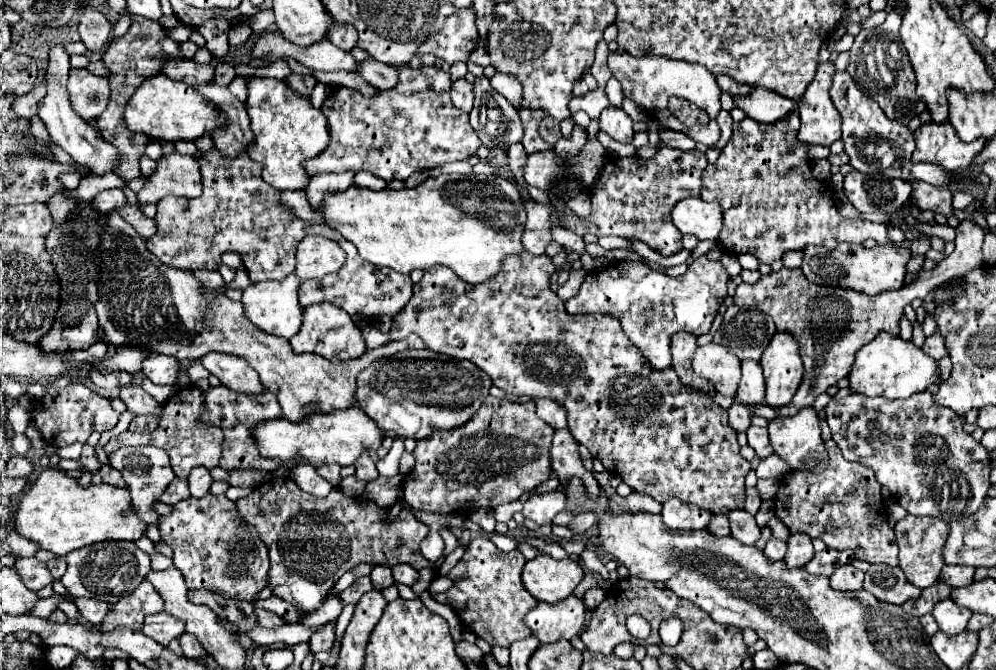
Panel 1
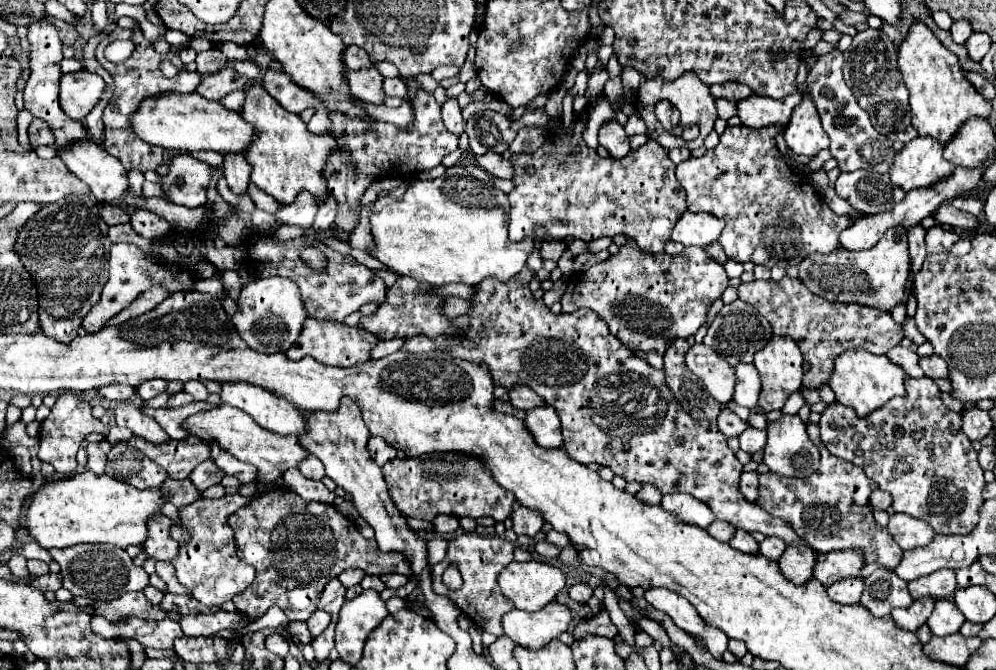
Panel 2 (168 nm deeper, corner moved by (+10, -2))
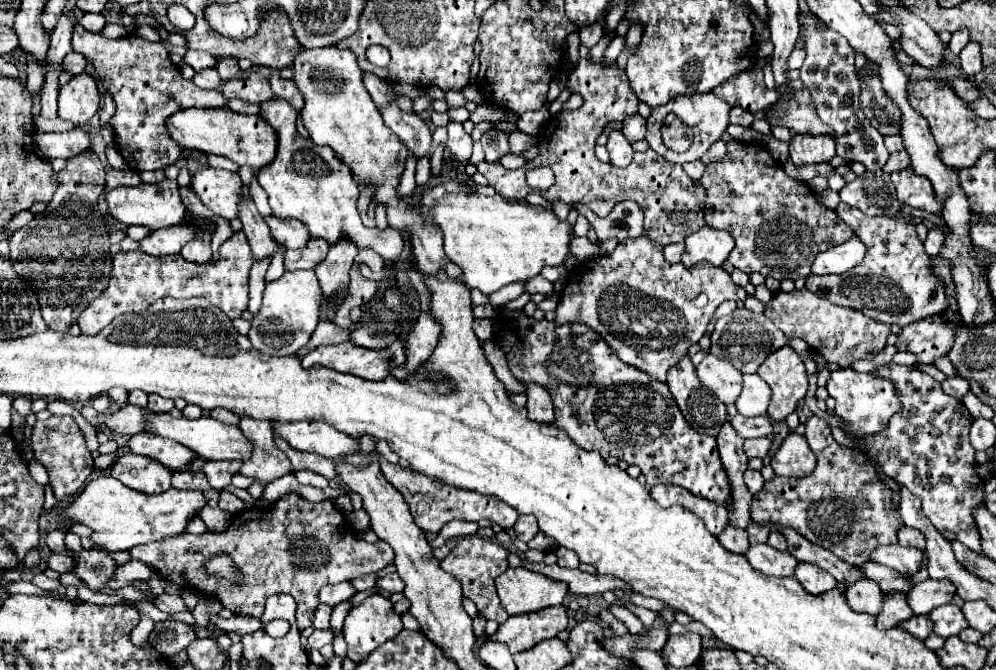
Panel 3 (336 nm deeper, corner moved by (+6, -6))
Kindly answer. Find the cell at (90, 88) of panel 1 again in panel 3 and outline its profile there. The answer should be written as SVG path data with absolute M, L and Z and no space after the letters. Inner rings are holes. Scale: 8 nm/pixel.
M75 75L59 89L59 117L75 125L85 125L99 111L97 81L87 75Z

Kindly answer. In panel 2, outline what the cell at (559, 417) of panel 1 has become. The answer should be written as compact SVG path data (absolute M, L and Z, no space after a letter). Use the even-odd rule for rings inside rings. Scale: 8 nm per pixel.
M515 385L515 387L509 391L509 401L513 403L513 407L525 409L525 411L545 405L545 401L543 401L535 391L531 391L531 389L525 387L525 385Z

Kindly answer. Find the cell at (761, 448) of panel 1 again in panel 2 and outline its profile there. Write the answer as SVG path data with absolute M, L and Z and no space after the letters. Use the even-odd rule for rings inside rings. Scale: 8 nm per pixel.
M745 429L741 435L739 435L739 441L741 441L741 449L747 451L747 453L757 453L765 447L765 441L767 441L767 433L765 431L759 431L759 429Z

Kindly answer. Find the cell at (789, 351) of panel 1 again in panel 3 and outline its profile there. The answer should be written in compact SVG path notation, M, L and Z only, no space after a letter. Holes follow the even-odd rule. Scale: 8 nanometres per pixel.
M781 347L763 361L757 373L773 391L767 415L773 421L785 421L807 393L807 371L801 357L791 347Z

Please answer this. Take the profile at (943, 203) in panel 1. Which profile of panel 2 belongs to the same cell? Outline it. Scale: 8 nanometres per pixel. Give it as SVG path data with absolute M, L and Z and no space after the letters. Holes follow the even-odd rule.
M943 203L935 211L935 221L939 225L949 225L949 227L963 227L963 229L975 229L979 225L977 217L957 211L951 203Z

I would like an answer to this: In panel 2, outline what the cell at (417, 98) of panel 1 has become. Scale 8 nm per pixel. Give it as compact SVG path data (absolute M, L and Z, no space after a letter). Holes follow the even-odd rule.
M417 89L411 97L409 97L411 109L413 109L413 121L405 127L399 129L395 123L385 123L385 121L363 121L359 117L347 117L343 113L329 113L331 119L331 135L337 141L337 151L333 151L327 159L327 165L323 169L323 179L327 181L327 187L331 191L331 195L335 195L337 201L341 201L337 219L335 219L335 231L353 231L357 225L357 217L355 217L355 209L365 193L365 189L377 181L377 179L385 179L385 177L407 177L413 173L421 173L421 171L429 171L437 165L441 165L443 157L449 155L451 151L457 149L459 145L459 137L449 133L443 125L441 119L441 105L435 101L435 97L431 93L427 93L425 89Z

